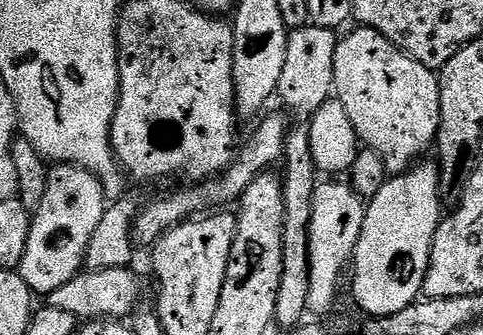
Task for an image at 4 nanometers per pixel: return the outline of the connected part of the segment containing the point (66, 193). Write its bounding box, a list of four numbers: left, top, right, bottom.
[17,164,109,295]

